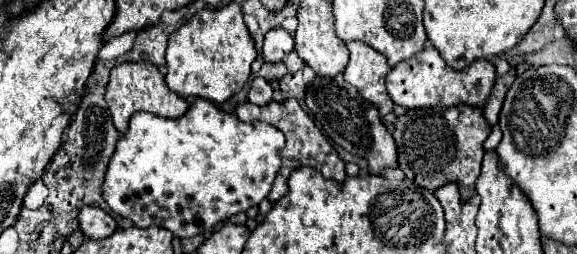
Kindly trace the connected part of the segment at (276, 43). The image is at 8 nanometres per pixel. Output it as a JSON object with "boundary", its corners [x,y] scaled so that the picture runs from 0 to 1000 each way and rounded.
{"boundary":[[[473,110],[459,134],[459,173],[456,173],[456,236],[459,244],[487,244],[490,220],[497,220],[508,197],[511,165],[508,142],[490,118],[490,110]]]}

